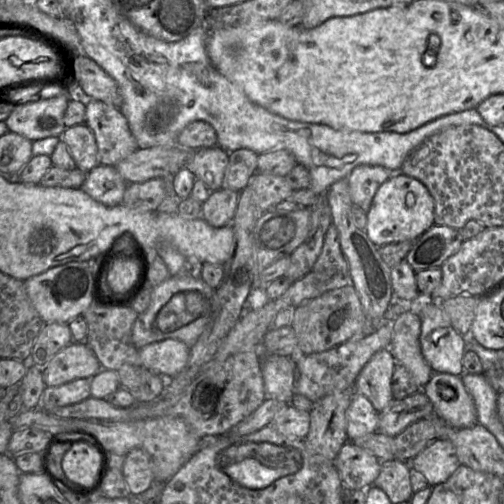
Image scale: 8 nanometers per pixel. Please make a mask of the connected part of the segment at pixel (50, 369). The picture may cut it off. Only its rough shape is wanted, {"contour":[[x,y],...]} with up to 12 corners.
{"contour":[[74,341],[40,368],[46,387],[91,379],[102,369]]}

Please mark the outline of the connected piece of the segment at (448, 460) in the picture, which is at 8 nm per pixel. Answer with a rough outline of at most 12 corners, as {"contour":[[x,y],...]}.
{"contour":[[447,439],[434,440],[409,463],[429,487],[461,465]]}

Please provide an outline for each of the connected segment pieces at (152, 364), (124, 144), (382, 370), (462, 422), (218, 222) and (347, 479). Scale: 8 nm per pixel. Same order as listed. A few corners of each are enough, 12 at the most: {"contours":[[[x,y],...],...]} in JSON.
{"contours":[[[165,339],[138,349],[148,371],[174,377],[190,349]],[[89,99],[85,124],[99,164],[116,166],[138,149],[126,117]],[[382,349],[365,364],[354,393],[378,413],[394,400],[395,365]],[[433,373],[422,391],[452,428],[478,424],[461,376]],[[210,191],[201,217],[213,227],[232,223],[239,193]],[[346,442],[334,460],[352,491],[371,487],[381,461]]]}

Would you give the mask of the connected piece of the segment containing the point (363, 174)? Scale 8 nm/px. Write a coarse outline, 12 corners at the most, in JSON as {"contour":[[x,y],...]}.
{"contour":[[356,166],[347,178],[353,205],[367,212],[378,187],[394,173]]}

